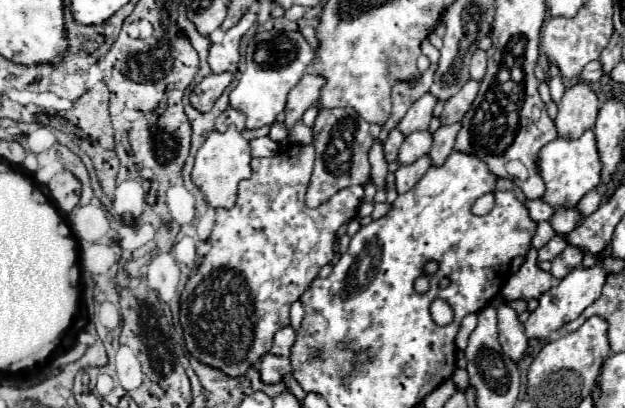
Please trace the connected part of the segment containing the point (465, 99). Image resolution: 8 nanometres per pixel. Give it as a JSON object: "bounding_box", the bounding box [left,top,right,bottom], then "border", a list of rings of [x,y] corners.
{"bounding_box":[441,78,479,124],"border":[[[471,78],[469,82],[465,82],[465,86],[445,102],[445,110],[441,112],[441,122],[443,124],[459,122],[465,116],[465,112],[469,110],[469,106],[473,104],[477,92],[479,92],[479,82],[477,80]]]}

